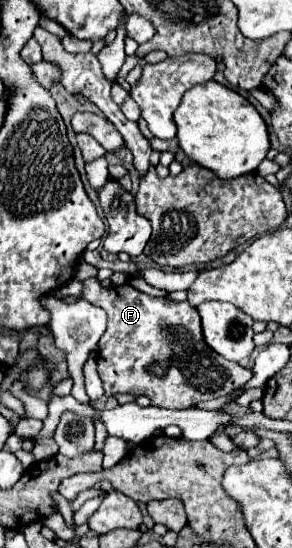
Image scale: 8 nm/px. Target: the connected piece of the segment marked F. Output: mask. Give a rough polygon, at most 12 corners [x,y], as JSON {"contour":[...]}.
{"contour":[[82,281],[106,397],[188,409],[252,377],[188,301]]}

